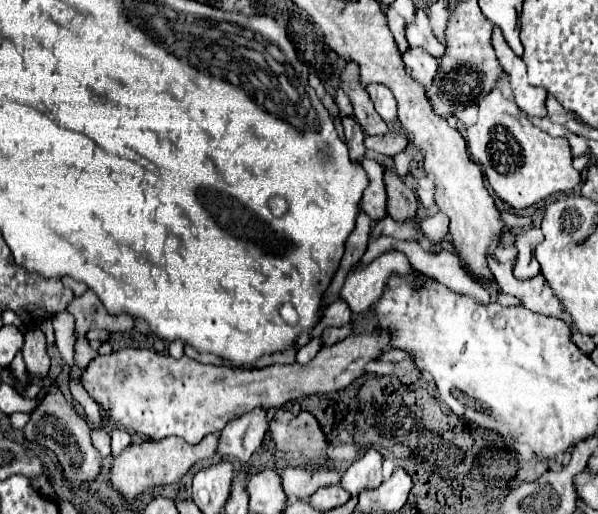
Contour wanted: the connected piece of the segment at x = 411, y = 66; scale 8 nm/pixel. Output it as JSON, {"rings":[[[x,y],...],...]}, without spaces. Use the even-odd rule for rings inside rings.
{"rings":[[[409,49],[407,53],[403,53],[403,63],[407,73],[423,87],[431,85],[431,81],[435,79],[435,73],[439,73],[439,61],[423,49]]]}

